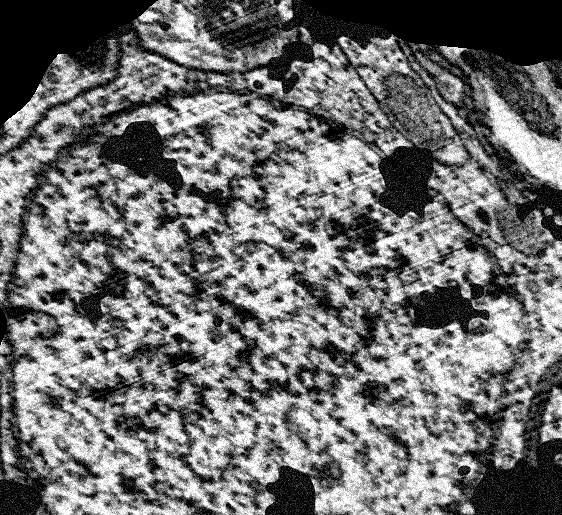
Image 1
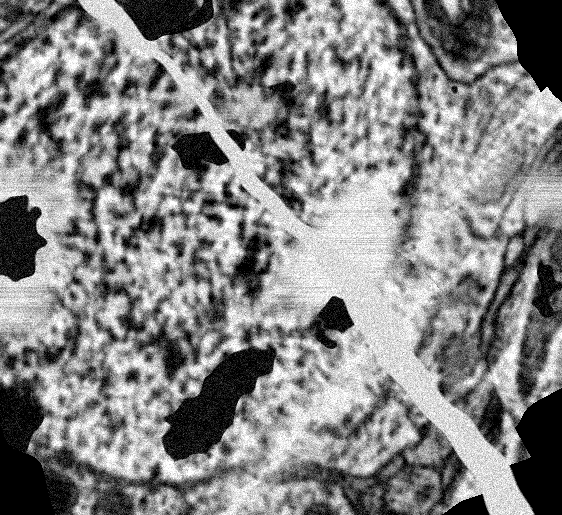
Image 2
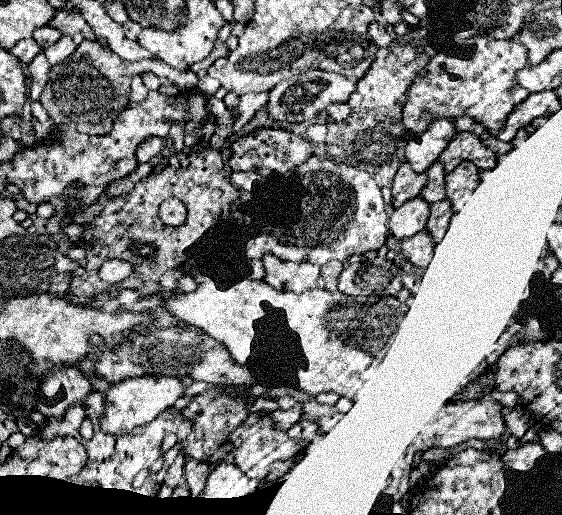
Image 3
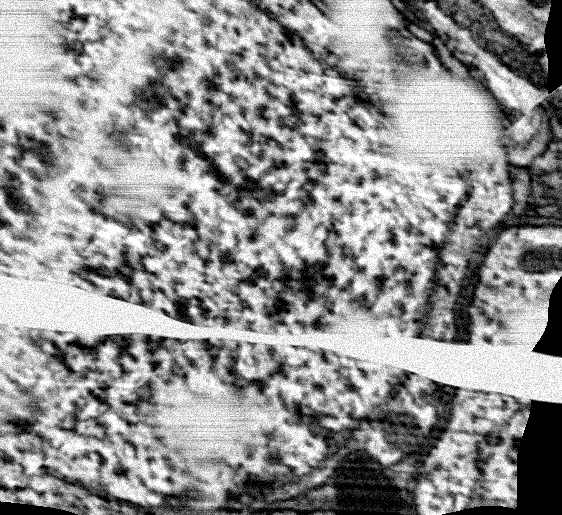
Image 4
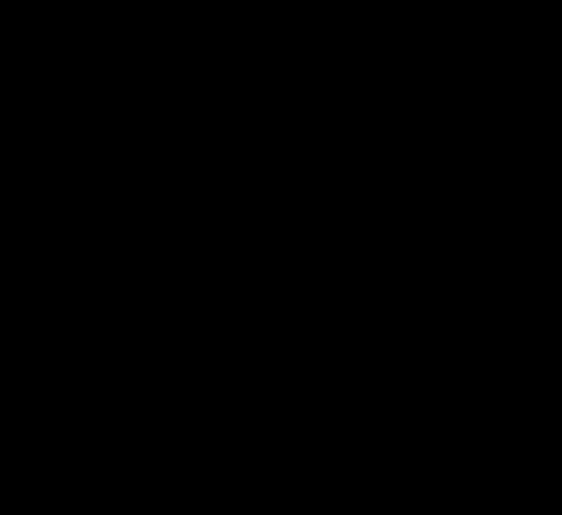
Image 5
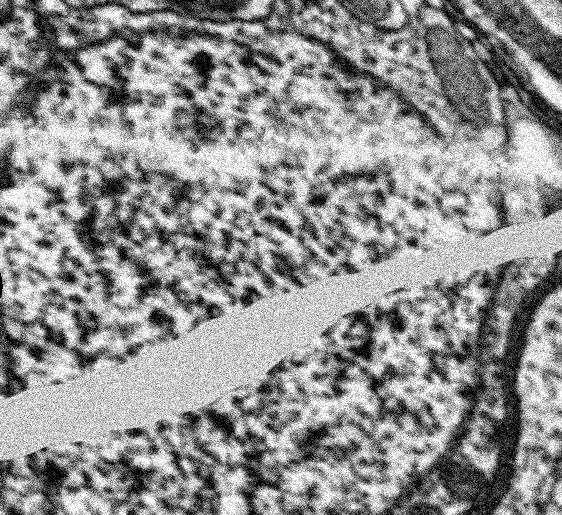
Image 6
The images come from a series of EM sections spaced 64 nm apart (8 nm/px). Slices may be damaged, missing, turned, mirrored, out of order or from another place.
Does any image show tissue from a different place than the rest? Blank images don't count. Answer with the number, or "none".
3

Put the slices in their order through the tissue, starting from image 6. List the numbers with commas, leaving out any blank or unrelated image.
6, 4, 2, 1

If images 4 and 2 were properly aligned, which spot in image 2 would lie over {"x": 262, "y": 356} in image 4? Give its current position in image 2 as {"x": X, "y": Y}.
{"x": 97, "y": 354}

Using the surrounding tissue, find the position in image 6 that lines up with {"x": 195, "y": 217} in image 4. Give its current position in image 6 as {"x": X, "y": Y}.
{"x": 263, "y": 215}

